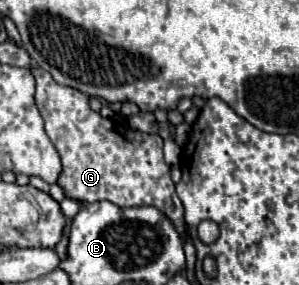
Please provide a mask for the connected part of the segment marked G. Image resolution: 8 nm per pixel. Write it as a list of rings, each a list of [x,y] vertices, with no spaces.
[[[36,64],[30,66],[30,72],[36,80],[36,106],[46,122],[46,134],[54,142],[54,146],[62,158],[62,174],[58,178],[58,184],[66,190],[66,196],[86,202],[86,204],[98,202],[98,200],[108,200],[120,208],[142,206],[142,204],[156,206],[174,222],[174,226],[178,228],[178,232],[184,238],[184,234],[186,234],[184,208],[176,194],[174,182],[170,178],[170,166],[164,162],[162,138],[158,134],[144,134],[140,130],[134,130],[134,128],[128,128],[128,126],[116,124],[116,122],[104,122],[104,118],[90,108],[90,98],[86,94],[82,94],[76,88],[56,84],[52,80],[52,76],[46,70],[38,68]]]

